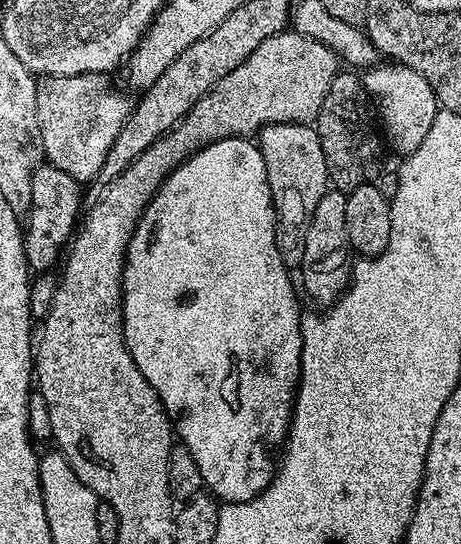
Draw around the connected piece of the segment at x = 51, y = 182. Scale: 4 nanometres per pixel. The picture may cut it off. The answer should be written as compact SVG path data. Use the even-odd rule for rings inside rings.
M47 164L40 165L32 173L30 208L26 215L26 225L22 230L24 255L28 261L29 271L52 272L55 271L55 266L57 269L58 263L65 251L69 249L70 243L77 233L78 223L81 221L80 198L82 202L82 186L81 183L74 180L74 176L66 176L66 172Z

